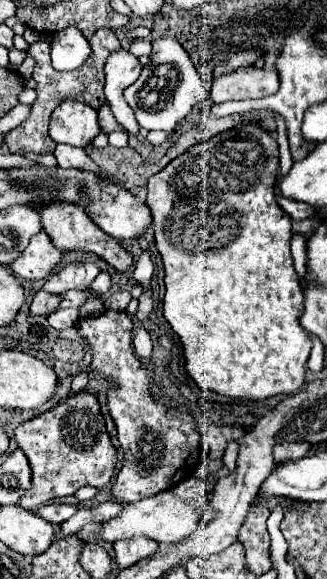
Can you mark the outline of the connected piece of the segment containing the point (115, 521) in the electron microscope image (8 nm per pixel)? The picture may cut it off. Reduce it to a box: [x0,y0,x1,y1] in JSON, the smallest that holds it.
[98,491,214,543]

